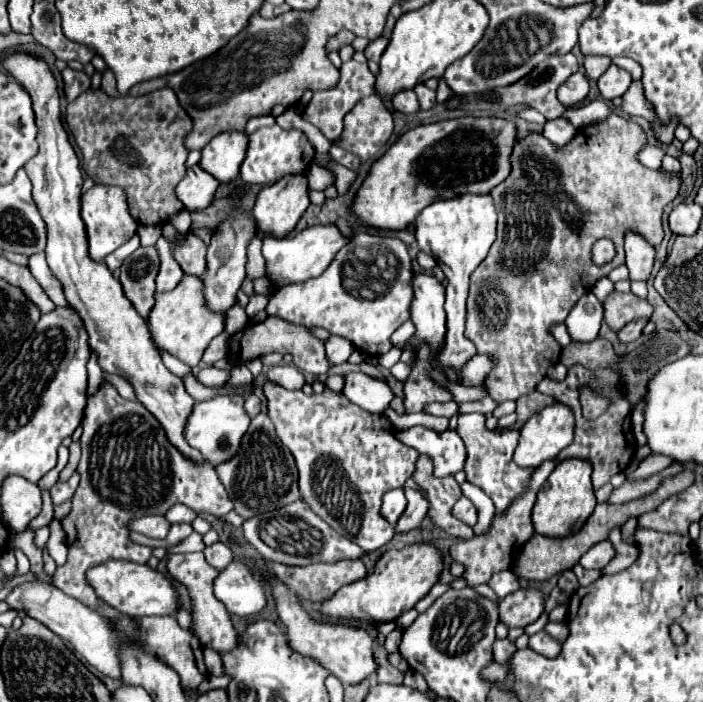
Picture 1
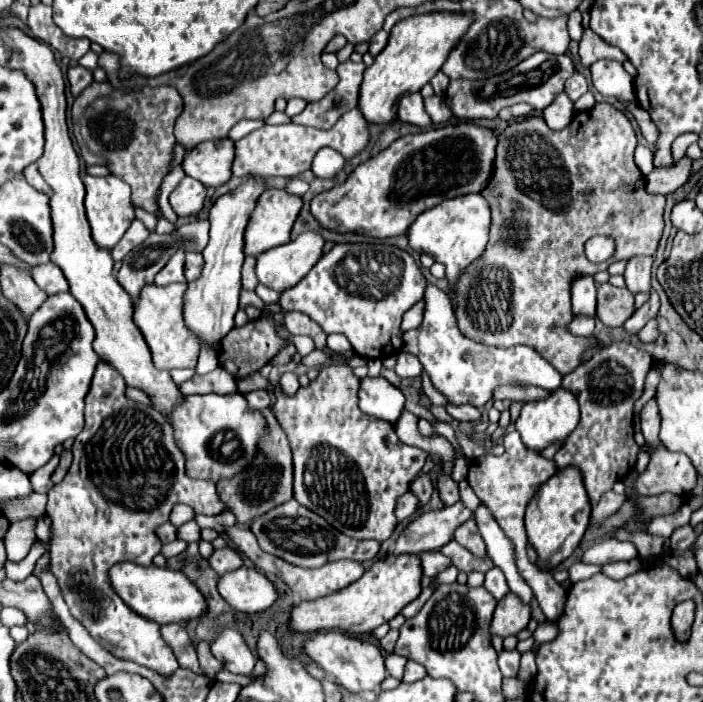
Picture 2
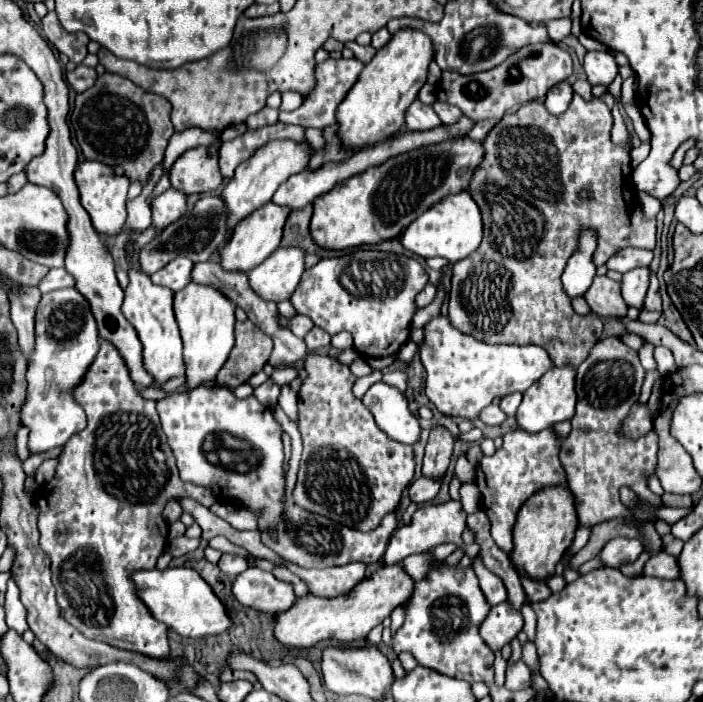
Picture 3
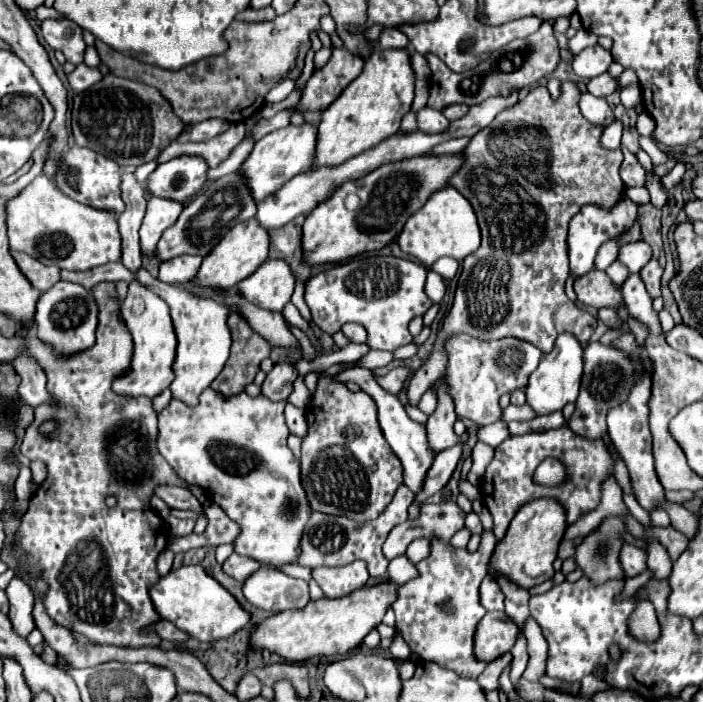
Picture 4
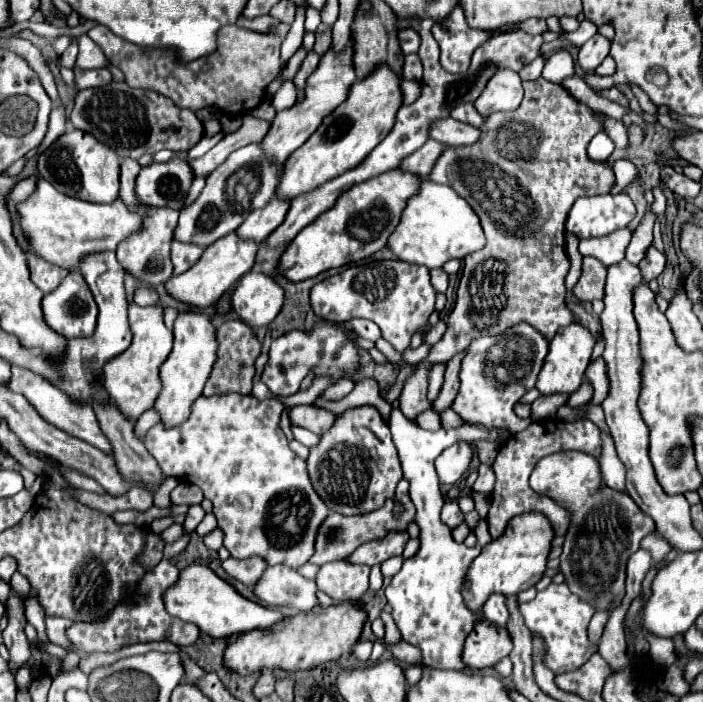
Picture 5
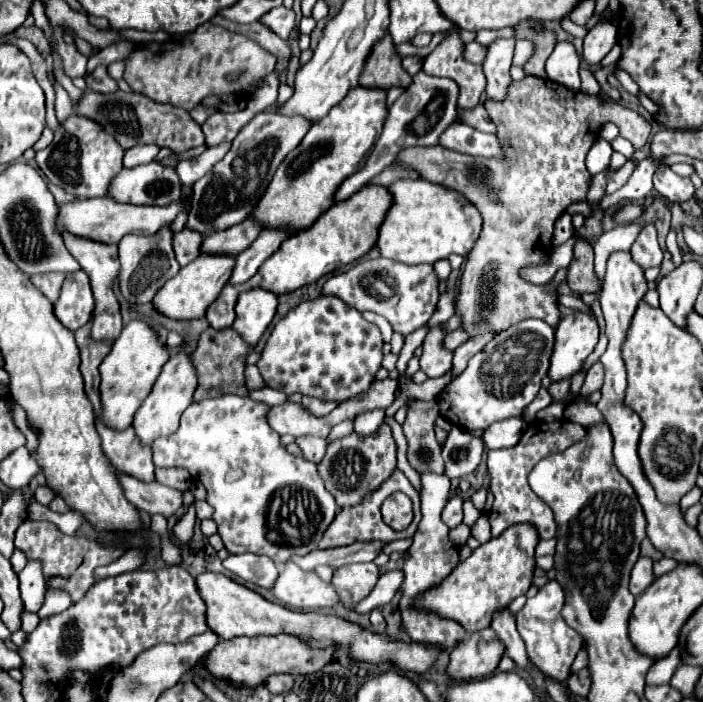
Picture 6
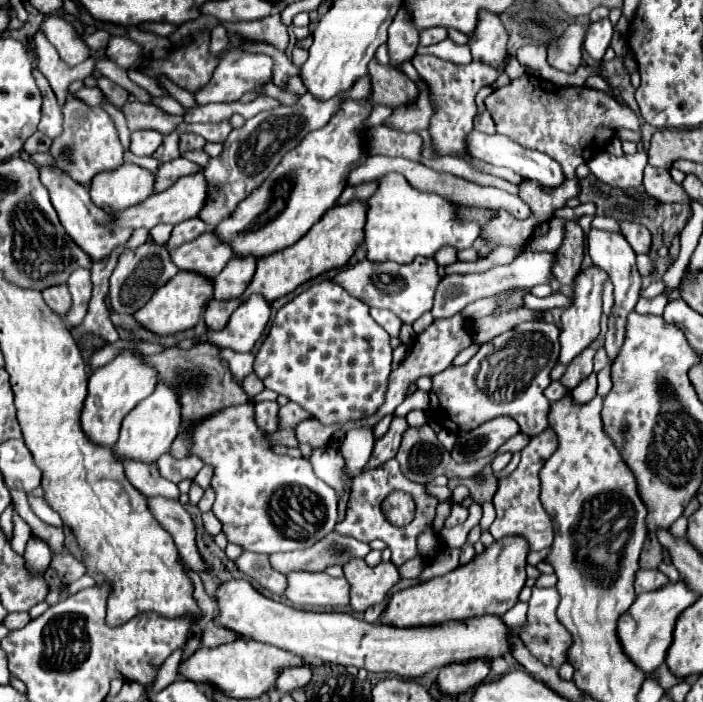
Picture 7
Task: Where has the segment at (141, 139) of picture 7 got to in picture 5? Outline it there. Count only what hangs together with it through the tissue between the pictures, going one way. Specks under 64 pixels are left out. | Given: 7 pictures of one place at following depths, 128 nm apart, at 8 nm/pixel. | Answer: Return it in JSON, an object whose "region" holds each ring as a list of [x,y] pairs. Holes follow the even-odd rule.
{"region":[[[126,158],[122,160],[122,168],[120,168],[120,198],[124,200],[124,204],[128,204],[128,208],[136,208],[140,202],[134,196],[134,180],[140,172],[140,164],[138,160]]]}

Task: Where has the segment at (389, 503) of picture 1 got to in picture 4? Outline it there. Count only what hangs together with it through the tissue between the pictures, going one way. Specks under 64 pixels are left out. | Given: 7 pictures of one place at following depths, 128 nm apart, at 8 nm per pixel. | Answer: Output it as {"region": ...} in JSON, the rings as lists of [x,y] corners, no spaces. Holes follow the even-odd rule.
{"region":[[[466,432],[461,437],[462,442],[460,444],[452,446],[452,448],[444,448],[442,452],[438,452],[432,468],[428,470],[428,480],[424,482],[424,492],[420,492],[420,496],[418,496],[420,502],[424,502],[432,494],[440,492],[448,484],[452,472],[456,470],[460,458],[462,458],[463,446],[467,443],[469,433]]]}

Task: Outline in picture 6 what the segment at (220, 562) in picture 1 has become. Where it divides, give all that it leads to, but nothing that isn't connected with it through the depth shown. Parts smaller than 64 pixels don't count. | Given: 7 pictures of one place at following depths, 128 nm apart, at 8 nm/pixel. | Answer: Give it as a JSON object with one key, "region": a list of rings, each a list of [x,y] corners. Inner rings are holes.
{"region":[[[232,554],[224,562],[224,568],[234,572],[246,582],[252,582],[262,588],[272,588],[278,578],[278,568],[268,556],[252,556],[252,554]]]}

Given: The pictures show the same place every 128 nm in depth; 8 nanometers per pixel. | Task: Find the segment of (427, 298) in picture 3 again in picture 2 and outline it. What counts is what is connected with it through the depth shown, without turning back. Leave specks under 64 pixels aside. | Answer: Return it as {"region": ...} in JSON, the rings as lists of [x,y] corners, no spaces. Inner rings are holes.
{"region":[[[420,300],[420,304],[414,304],[406,314],[404,314],[404,332],[406,330],[412,330],[412,328],[418,328],[420,322],[422,322],[422,314],[424,314],[424,300]]]}

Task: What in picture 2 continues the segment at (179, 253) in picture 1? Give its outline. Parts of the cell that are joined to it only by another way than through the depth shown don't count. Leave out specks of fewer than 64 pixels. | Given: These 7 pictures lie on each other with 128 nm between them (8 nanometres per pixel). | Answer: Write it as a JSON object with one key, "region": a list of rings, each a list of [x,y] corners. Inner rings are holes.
{"region":[[[186,254],[186,266],[184,266],[184,276],[188,282],[200,278],[202,274],[202,266],[204,266],[204,260],[202,260],[202,254]]]}

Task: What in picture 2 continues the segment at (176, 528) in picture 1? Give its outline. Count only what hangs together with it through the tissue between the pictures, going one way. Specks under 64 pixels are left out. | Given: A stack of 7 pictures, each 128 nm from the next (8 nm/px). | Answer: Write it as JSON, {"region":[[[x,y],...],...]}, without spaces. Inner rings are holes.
{"region":[[[194,520],[182,524],[182,526],[178,528],[178,538],[186,540],[186,542],[198,542],[198,540],[200,540],[200,526],[198,526]]]}

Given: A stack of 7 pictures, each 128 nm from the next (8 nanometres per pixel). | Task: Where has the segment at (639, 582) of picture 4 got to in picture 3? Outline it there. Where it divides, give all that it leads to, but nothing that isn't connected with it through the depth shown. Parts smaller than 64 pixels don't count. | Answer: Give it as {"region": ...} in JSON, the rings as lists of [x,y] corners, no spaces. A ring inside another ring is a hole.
{"region":[[[660,552],[658,556],[652,556],[646,566],[644,566],[644,576],[656,576],[656,578],[674,580],[680,578],[680,569],[677,562],[678,558]]]}

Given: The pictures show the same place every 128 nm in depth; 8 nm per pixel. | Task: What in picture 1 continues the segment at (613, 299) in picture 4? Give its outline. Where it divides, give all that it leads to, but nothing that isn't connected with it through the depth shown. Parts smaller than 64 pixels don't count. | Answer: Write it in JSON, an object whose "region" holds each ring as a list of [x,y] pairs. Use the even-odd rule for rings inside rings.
{"region":[[[614,290],[604,300],[604,322],[614,332],[618,332],[626,322],[642,318],[642,316],[650,318],[652,306],[634,294],[620,294]]]}

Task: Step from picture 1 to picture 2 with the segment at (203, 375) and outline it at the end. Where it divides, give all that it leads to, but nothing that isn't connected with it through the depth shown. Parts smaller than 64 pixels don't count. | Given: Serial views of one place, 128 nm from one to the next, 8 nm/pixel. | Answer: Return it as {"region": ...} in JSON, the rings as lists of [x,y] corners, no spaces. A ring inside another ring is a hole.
{"region":[[[216,368],[214,372],[206,374],[206,376],[194,376],[188,382],[184,382],[180,386],[180,392],[184,392],[184,396],[188,394],[198,394],[198,392],[218,392],[218,394],[234,394],[238,392],[236,380],[232,376],[228,376],[228,372],[224,372],[224,368]]]}

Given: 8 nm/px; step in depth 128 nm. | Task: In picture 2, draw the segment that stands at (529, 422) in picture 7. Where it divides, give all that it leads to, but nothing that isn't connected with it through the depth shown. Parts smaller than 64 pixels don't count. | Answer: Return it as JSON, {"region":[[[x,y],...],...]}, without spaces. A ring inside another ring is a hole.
{"region":[[[428,284],[426,292],[424,292],[424,300],[426,300],[426,308],[424,308],[424,320],[420,324],[420,328],[404,332],[404,348],[414,354],[422,366],[424,372],[430,376],[432,384],[436,386],[436,390],[446,398],[446,404],[450,406],[462,406],[462,404],[470,404],[470,406],[484,406],[486,402],[492,400],[494,390],[502,384],[516,384],[516,386],[540,386],[544,390],[552,390],[558,388],[562,382],[560,372],[556,372],[556,368],[552,368],[552,364],[540,356],[534,348],[530,346],[512,346],[512,348],[492,348],[486,344],[478,344],[474,340],[470,340],[468,336],[464,336],[458,326],[456,326],[456,316],[454,316],[454,308],[450,298],[436,286]]]}

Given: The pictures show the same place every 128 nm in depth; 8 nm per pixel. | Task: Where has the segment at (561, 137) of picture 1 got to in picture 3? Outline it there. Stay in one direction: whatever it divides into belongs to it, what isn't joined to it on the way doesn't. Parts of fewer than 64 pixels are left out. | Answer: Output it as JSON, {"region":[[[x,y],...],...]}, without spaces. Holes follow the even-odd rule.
{"region":[[[560,82],[548,90],[544,104],[546,104],[548,112],[558,116],[560,112],[564,112],[568,108],[570,100],[572,100],[572,86],[568,82]]]}

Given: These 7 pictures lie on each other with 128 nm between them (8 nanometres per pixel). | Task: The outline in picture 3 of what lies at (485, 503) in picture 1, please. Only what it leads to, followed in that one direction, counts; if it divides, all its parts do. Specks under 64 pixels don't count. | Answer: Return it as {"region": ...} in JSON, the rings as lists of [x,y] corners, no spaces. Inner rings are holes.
{"region":[[[530,602],[524,604],[524,608],[522,608],[522,616],[524,616],[524,628],[522,628],[522,630],[526,632],[528,640],[534,642],[534,640],[536,640],[536,614],[534,614]]]}

